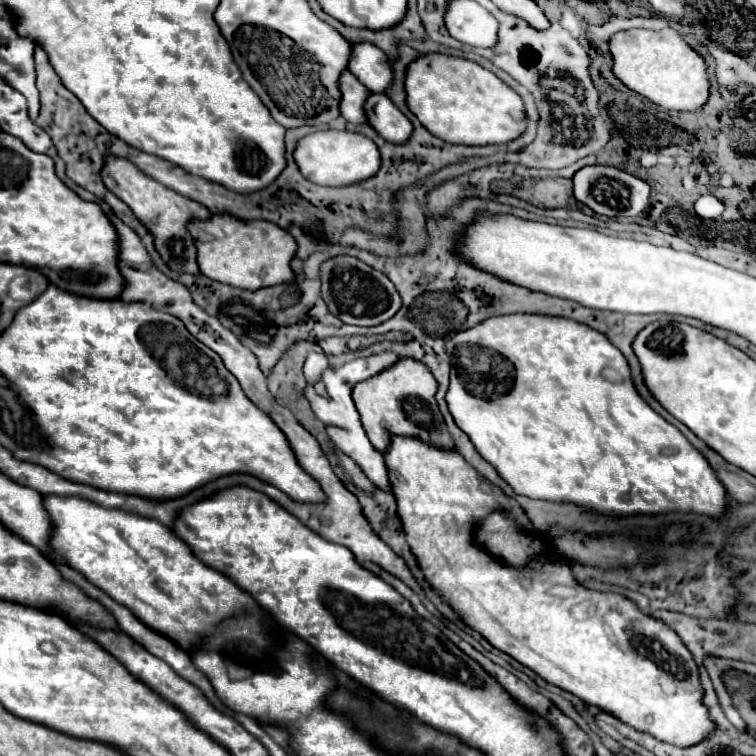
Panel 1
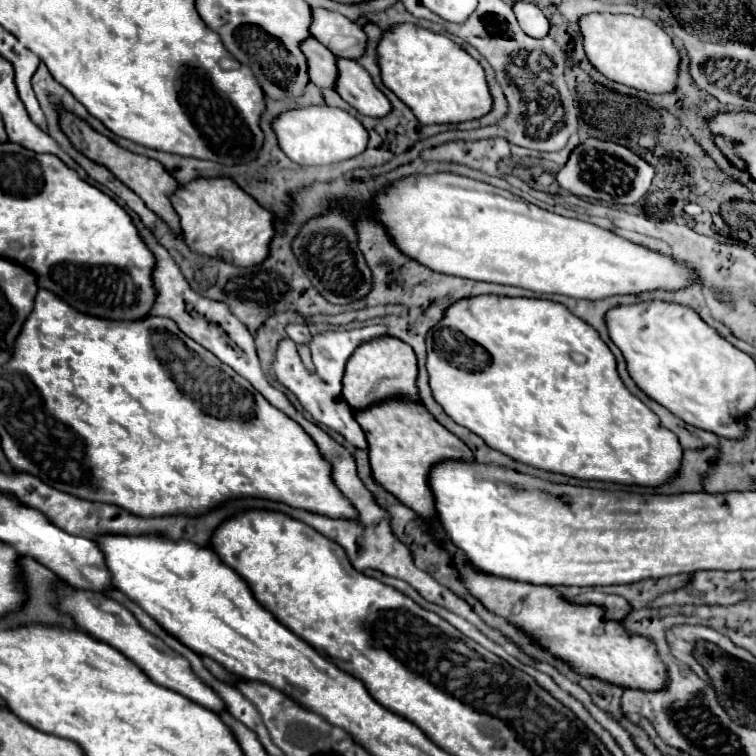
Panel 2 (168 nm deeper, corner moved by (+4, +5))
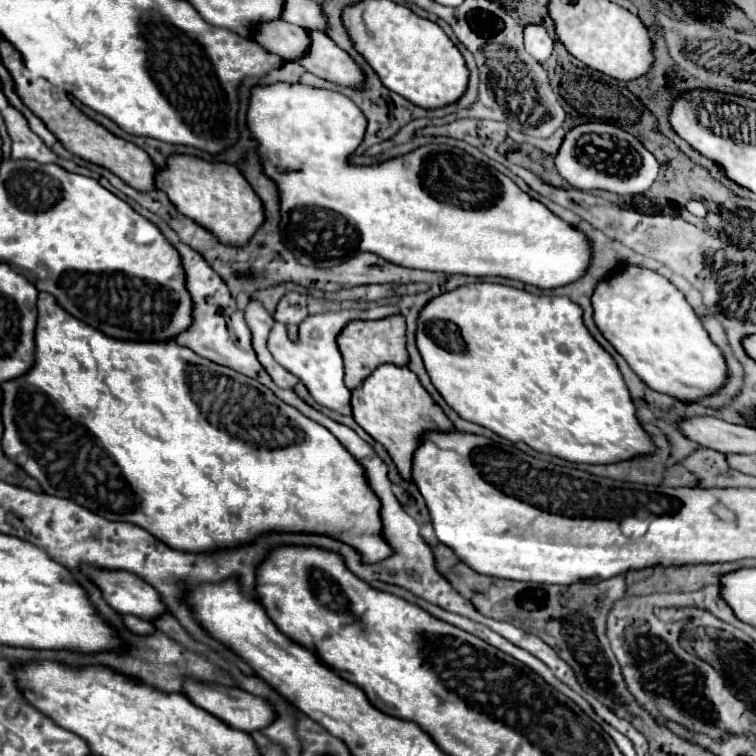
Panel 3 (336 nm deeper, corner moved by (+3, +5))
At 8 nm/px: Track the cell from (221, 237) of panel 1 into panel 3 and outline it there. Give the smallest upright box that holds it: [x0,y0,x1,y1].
[155,154,265,246]

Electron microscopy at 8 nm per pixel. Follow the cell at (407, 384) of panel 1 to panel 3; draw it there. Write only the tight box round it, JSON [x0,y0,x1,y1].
[337,314,407,390]

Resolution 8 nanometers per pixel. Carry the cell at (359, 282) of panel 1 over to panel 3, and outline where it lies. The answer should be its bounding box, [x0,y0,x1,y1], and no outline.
[247,82,591,288]

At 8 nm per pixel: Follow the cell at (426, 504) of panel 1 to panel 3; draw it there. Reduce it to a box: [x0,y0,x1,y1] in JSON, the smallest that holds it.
[351,364,453,478]

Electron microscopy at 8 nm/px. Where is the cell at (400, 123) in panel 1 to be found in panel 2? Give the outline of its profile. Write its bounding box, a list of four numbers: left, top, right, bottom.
[336,58,392,118]

